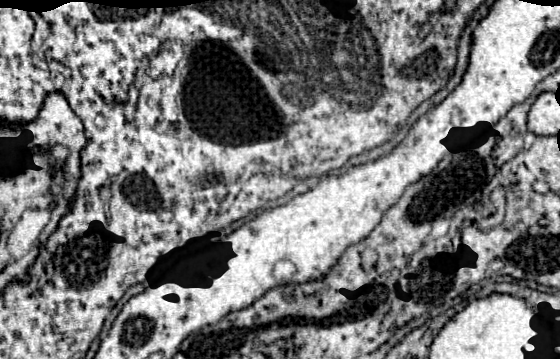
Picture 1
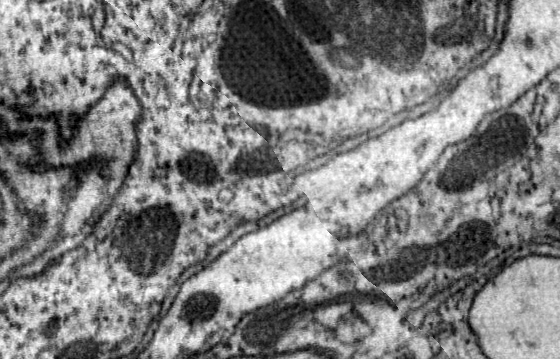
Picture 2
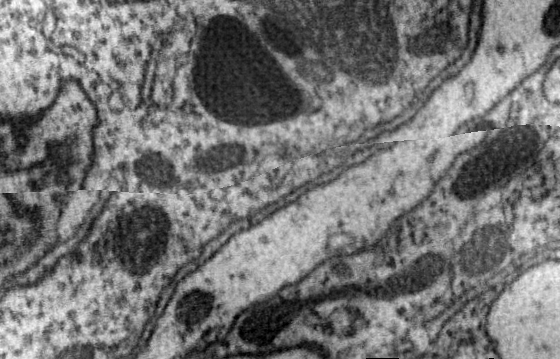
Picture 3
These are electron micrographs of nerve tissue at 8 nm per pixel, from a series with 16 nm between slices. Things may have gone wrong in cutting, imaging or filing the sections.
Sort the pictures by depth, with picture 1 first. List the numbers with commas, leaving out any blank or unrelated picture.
1, 3, 2

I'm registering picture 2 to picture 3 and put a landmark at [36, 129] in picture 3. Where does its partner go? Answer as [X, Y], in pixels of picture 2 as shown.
[82, 123]

